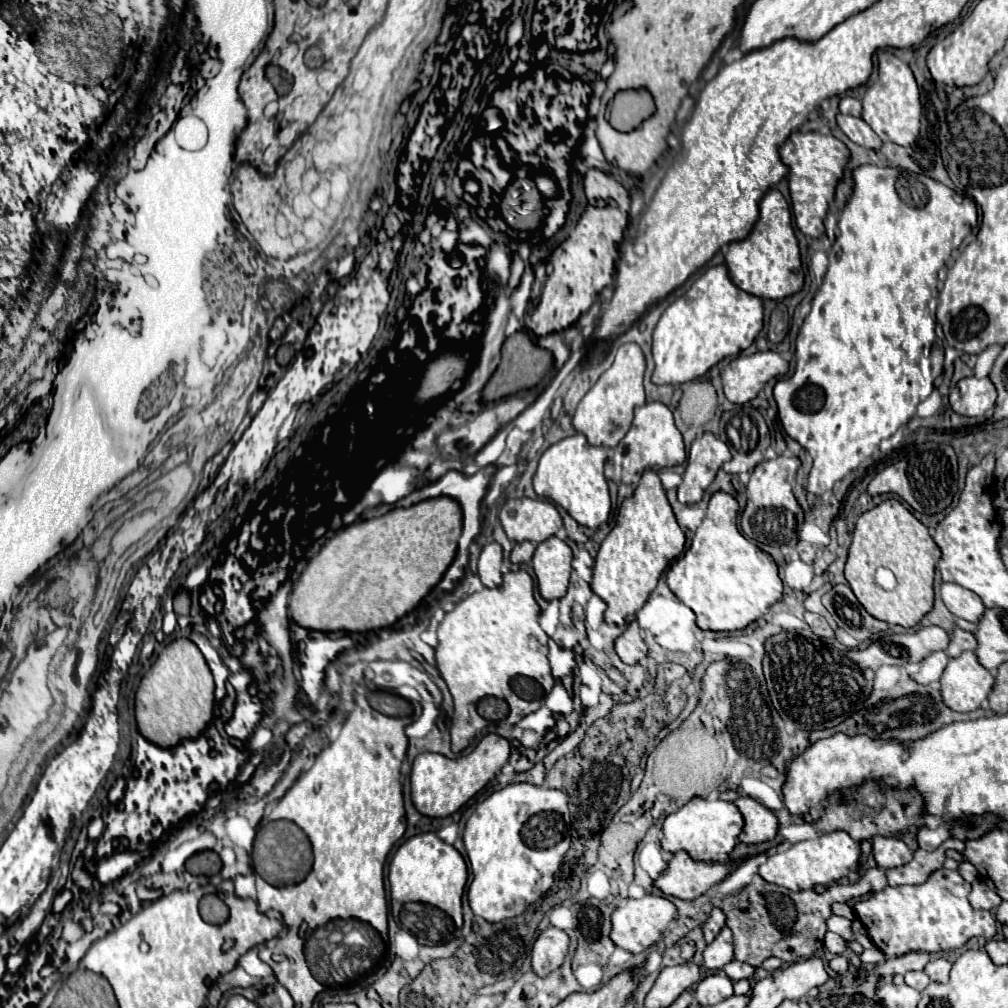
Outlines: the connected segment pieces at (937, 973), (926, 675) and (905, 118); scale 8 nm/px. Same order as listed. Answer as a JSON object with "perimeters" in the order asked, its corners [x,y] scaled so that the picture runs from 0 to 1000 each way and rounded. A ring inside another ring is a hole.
{"perimeters":[[[[925,950],[925,952],[919,956],[917,964],[923,968],[923,972],[938,976],[938,974],[940,974],[942,960],[944,960],[944,956],[942,956],[940,952],[937,952],[937,950],[931,950],[931,952],[929,952],[929,950]]],[[[925,647],[921,653],[913,657],[913,667],[905,673],[913,679],[925,679],[927,675],[933,675],[938,659],[940,659],[938,647]]],[[[871,52],[871,81],[867,81],[855,97],[855,119],[877,139],[893,145],[907,145],[913,133],[913,89],[901,63],[883,52]]]]}

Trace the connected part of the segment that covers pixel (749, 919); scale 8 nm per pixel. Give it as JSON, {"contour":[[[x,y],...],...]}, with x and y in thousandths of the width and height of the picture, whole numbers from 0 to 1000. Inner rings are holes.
{"contour":[[[863,861],[847,877],[825,877],[819,885],[810,887],[808,883],[784,885],[782,881],[760,875],[754,867],[736,881],[732,887],[720,889],[716,899],[720,907],[720,919],[728,929],[728,950],[732,954],[742,954],[746,958],[756,958],[760,950],[774,950],[776,954],[788,954],[792,950],[806,950],[810,942],[817,938],[819,913],[825,909],[827,895],[843,895],[863,885],[879,881],[877,863]],[[782,889],[788,895],[790,905],[782,905]]]}

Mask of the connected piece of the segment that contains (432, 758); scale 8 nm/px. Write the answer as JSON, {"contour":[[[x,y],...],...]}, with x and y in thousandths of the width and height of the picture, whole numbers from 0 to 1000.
{"contour":[[[482,728],[476,738],[464,748],[454,752],[442,752],[438,748],[431,746],[419,746],[413,750],[409,758],[409,796],[415,802],[415,806],[438,812],[450,808],[454,802],[458,802],[472,786],[476,786],[504,756],[506,752],[506,736],[494,728]]]}

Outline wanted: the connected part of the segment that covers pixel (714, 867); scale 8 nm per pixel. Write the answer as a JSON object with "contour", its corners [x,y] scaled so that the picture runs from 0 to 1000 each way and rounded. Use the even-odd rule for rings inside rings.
{"contour":[[[671,845],[663,861],[649,875],[661,889],[688,893],[714,877],[732,857],[688,853],[683,845]]]}

